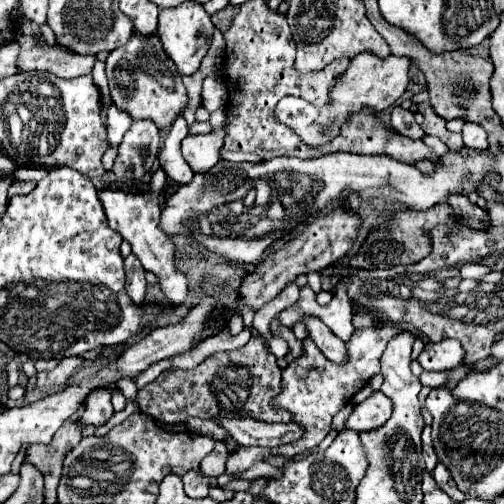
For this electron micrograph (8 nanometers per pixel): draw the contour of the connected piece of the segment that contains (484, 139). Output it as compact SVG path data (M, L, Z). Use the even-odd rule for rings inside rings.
M466 123L462 129L464 145L472 149L486 149L488 147L488 133L480 123Z

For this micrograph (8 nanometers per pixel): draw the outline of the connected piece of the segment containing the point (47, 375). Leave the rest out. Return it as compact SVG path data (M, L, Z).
M70 357L64 359L56 365L56 369L52 371L42 371L38 373L36 381L38 381L38 391L42 393L54 393L54 391L62 391L66 387L66 383L70 381L72 373L80 367L82 357Z

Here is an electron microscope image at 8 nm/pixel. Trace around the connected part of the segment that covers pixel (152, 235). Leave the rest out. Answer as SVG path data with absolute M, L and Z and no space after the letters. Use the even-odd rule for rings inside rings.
M160 167L154 173L152 179L152 199L146 195L130 195L124 191L112 191L112 189L102 189L98 191L98 197L102 201L102 207L106 211L108 217L108 225L118 231L126 241L130 241L132 245L132 253L140 259L142 267L146 267L146 271L156 273L156 277L160 279L160 287L166 293L168 303L172 305L182 305L186 303L186 293L188 293L188 285L186 285L186 277L182 271L178 271L174 267L174 245L170 241L168 235L164 235L164 231L160 231L160 203L158 203L158 193L162 191L164 183L168 181L166 171Z

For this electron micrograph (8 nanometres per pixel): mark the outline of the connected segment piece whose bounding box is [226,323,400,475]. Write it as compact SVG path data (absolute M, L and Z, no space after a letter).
M382 323L380 327L364 327L356 329L350 341L346 343L348 359L344 363L334 363L322 355L322 351L316 347L312 339L302 341L302 355L296 357L292 363L288 363L286 369L282 369L282 391L272 399L276 407L284 407L292 413L292 421L300 427L304 427L304 433L298 441L278 445L276 449L264 449L264 447L238 447L228 453L226 461L226 475L238 475L244 473L248 467L266 461L272 455L282 457L294 457L298 453L304 453L306 449L314 449L320 445L320 441L330 433L334 415L374 377L380 373L380 355L388 343L388 339L400 331L394 323Z

